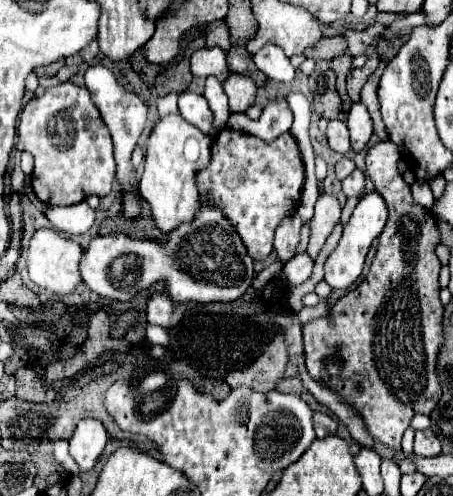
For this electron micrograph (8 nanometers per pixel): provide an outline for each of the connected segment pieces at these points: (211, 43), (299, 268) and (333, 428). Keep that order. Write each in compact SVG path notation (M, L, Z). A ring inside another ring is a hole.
M214 21L206 27L206 45L208 47L222 47L224 51L230 49L230 35L226 21Z
M306 253L292 257L284 265L284 273L286 273L290 285L302 285L304 281L308 281L312 275L312 269L314 269L314 261Z
M314 413L314 429L316 429L316 437L324 439L326 435L338 431L338 421L326 413Z

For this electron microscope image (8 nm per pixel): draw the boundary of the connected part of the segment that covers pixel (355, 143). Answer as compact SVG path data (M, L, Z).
M354 103L348 111L348 129L350 129L350 141L352 149L360 151L366 147L372 135L372 119L368 115L368 109L362 103Z

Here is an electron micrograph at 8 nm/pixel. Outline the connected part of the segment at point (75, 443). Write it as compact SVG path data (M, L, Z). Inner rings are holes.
M82 419L74 435L68 439L70 455L80 465L82 471L90 471L100 453L104 451L106 441L108 433L98 419Z

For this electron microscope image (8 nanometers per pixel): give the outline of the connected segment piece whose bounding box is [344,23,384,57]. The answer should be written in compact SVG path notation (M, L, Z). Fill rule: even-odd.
M374 23L370 27L366 27L364 31L346 31L344 37L348 41L348 55L356 57L356 55L362 55L366 51L366 47L372 43L374 37L378 37L380 33L384 31L384 25L382 23Z

